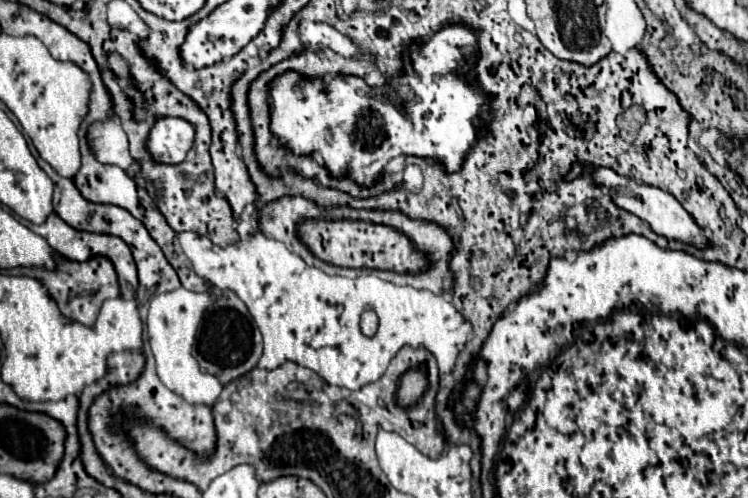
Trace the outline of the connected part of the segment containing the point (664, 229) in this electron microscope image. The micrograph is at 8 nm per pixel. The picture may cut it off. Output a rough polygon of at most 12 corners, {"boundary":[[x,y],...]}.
{"boundary":[[574,163],[566,181],[590,177],[612,201],[668,239],[708,245],[670,193],[604,165]]}

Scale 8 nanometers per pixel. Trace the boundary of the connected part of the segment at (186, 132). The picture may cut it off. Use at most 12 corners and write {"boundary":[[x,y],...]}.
{"boundary":[[160,117],[146,147],[156,163],[178,165],[194,143],[194,127]]}

